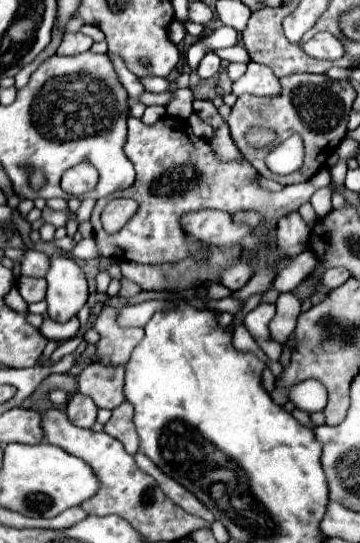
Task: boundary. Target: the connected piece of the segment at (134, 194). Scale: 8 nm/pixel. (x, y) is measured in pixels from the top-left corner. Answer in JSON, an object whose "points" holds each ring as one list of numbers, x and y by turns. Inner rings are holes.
{"points":[[129,116,129,134,125,140,125,156,133,162,137,178,133,186,113,192,109,198,97,200,91,224,95,230,95,242,101,256,109,256,115,260,127,260,137,264,175,264,175,242,179,238,179,220,187,212,195,212,197,208,213,208,213,210,225,210,229,214,237,214,241,210,253,210,259,212,263,218,263,232,261,238,265,242,275,240,275,228,279,218,297,212,305,202,309,202,311,194,317,188,329,186,331,176,325,168,319,171,307,182,285,186,279,192,271,192,269,188,263,188,259,184,259,174,245,158,241,160,229,160,223,162,213,152,211,144,203,138,197,138,189,132,189,126,185,120,179,118,161,118,153,126,145,126,139,122,139,118],[113,198,131,198,139,204,137,214,117,232,107,234,101,226,101,210,103,206]]}

